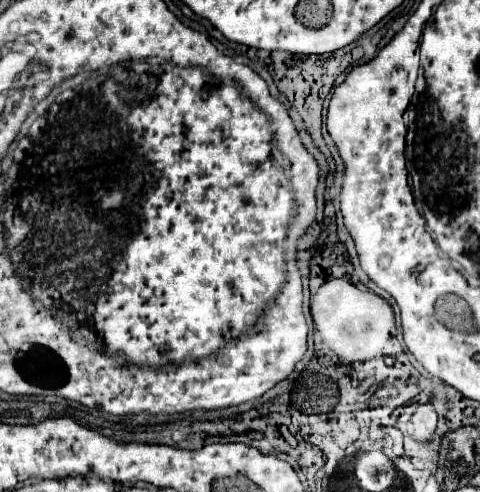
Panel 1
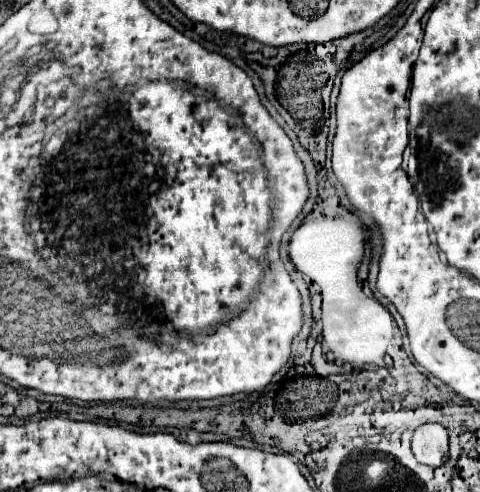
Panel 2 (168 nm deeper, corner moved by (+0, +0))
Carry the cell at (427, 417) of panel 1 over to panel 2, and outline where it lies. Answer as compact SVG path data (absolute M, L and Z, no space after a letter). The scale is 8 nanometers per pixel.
M424 423L412 435L412 451L424 465L438 467L448 459L448 433L440 423Z

